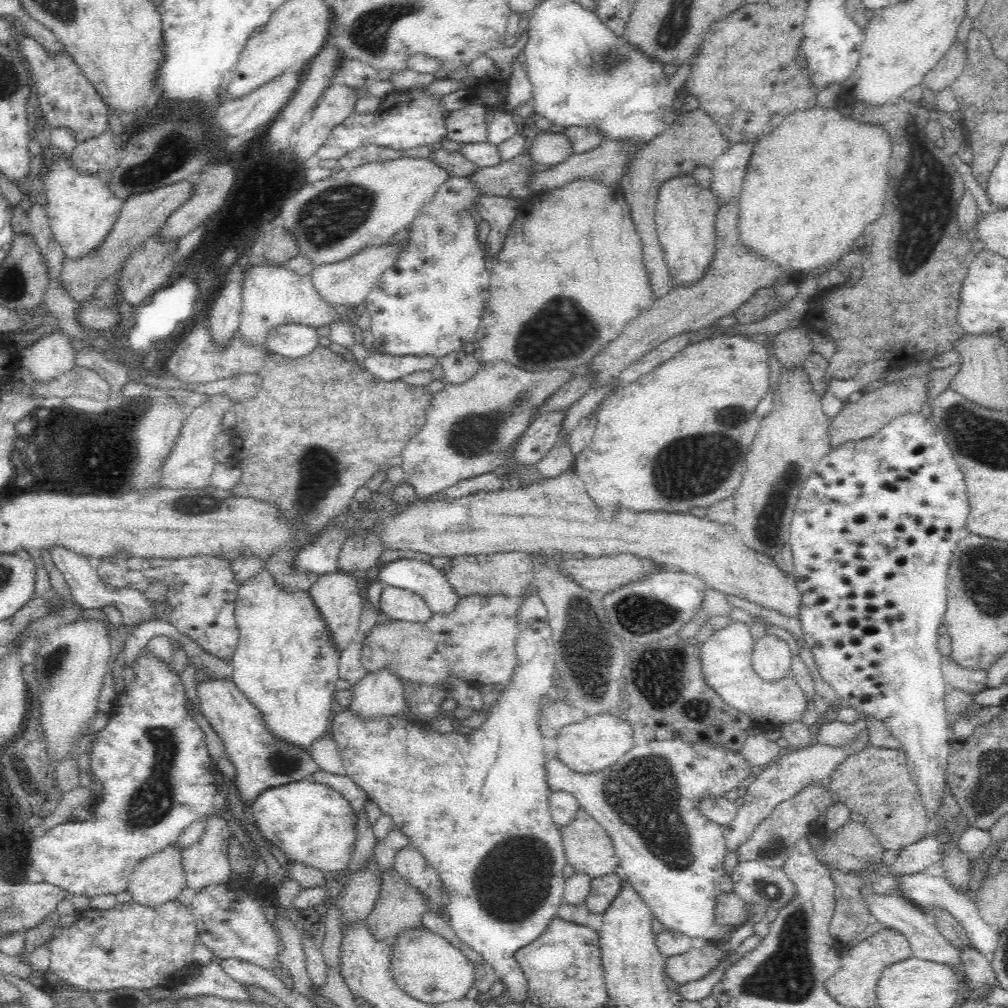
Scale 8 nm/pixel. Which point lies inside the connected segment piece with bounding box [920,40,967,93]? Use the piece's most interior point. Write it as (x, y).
(947, 70)

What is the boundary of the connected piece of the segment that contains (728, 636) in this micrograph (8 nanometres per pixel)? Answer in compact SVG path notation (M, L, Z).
M734 620L729 627L721 628L710 635L708 641L701 646L700 652L702 675L706 685L722 697L726 704L736 708L736 711L744 712L752 725L760 727L760 731L770 731L799 721L808 706L804 691L790 674L783 680L768 683L758 673L754 673L754 647L754 638L746 623Z

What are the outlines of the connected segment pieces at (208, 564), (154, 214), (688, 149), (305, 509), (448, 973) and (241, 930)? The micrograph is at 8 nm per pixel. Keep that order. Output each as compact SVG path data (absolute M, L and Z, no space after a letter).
M209 554L158 558L154 556L154 558L142 558L141 572L150 583L152 581L162 581L162 584L166 586L166 609L168 609L168 615L165 619L182 634L192 639L206 653L230 664L239 642L239 628L235 619L239 585L234 580L231 561L227 558L210 556Z
M190 178L172 185L162 186L162 188L152 192L134 194L126 202L123 202L120 216L116 219L114 228L108 232L106 240L102 242L102 246L98 250L83 256L81 259L68 259L68 257L64 256L59 281L64 288L67 288L70 297L76 303L89 300L94 295L96 284L106 280L116 270L120 270L129 259L130 254L162 229L162 226L166 224L166 219L170 217L174 210L178 210L184 202L190 200L192 192L194 192L194 182Z
M701 108L686 113L678 113L674 124L662 134L642 146L630 162L621 179L620 189L624 193L626 203L630 205L631 219L640 236L643 250L643 263L646 267L649 283L654 293L654 300L664 297L672 290L670 271L664 259L655 224L655 208L658 202L658 190L662 183L677 175L682 176L694 171L698 166L712 167L718 157L724 154L731 144L720 132L714 119Z
M321 345L296 359L270 353L258 376L262 381L260 392L232 406L237 418L235 427L230 430L234 451L227 464L242 469L242 478L230 491L238 497L252 497L274 505L280 519L284 517L294 525L296 544L276 548L266 558L265 569L286 592L306 592L318 576L312 572L296 572L291 567L299 550L310 544L320 529L352 504L356 490L365 486L380 468L387 471L392 466L401 466L406 444L425 423L426 408L433 392L425 386L410 386L402 379L386 382L368 372L362 364L355 363L354 357L342 356Z
M423 925L402 931L392 945L391 964L395 983L412 998L434 1005L460 1000L474 985L474 969L460 949Z
M231 836L229 838L228 860L231 868L231 874L233 874L228 882L222 884L213 884L207 886L205 889L197 891L189 909L195 916L195 922L198 929L198 938L200 943L210 949L210 952L220 959L240 959L244 962L250 962L254 965L261 966L266 970L274 970L277 976L282 977L282 970L288 972L288 970L282 968L277 962L280 952L284 949L284 943L281 942L280 936L276 935L276 931L270 922L264 915L264 909L260 905L260 900L265 896L266 891L264 888L257 888L255 891L242 890L238 888L236 882L240 880L250 880L253 876L252 869L248 868L248 859L246 859L246 853L240 849L236 838Z

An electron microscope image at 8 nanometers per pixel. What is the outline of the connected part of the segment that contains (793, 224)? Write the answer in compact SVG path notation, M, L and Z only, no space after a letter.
M816 105L812 110L791 112L788 116L785 116L782 124L779 124L770 134L766 134L756 142L739 195L739 240L742 241L742 245L746 245L746 249L751 250L753 254L769 258L774 264L781 266L789 273L807 274L812 272L814 268L820 268L823 264L837 261L847 253L854 242L861 241L863 231L872 222L876 222L882 214L886 199L885 193L888 190L892 143L888 131L883 126L852 120L852 118L852 116L844 115L836 109Z

